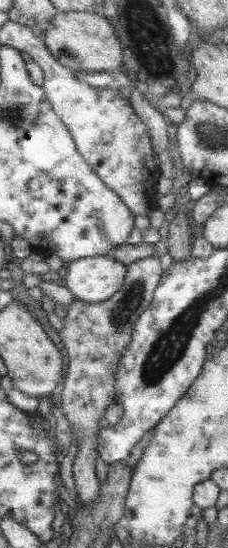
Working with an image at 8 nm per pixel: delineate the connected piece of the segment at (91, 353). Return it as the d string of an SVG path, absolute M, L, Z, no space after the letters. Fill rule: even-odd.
M144 258L129 266L126 285L111 300L90 303L77 299L68 308L65 327L60 336L69 353L69 373L65 378L61 408L70 422L73 434L80 442L74 463L74 477L82 504L96 503L103 488L98 479L96 460L100 458L102 422L108 416L108 408L119 401L119 368L124 354L135 338L136 324L155 301L156 292L165 278L162 260Z

